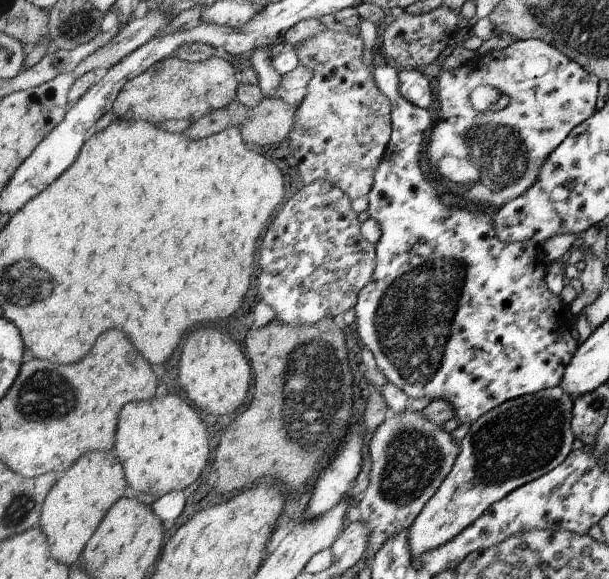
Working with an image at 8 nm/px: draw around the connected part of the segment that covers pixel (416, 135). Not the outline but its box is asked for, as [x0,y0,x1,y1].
[354,41,580,424]

